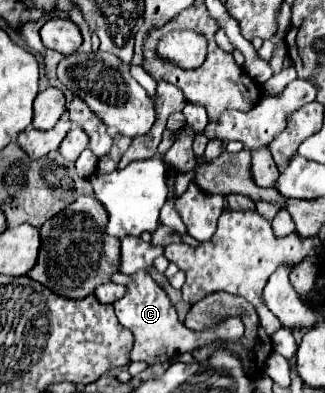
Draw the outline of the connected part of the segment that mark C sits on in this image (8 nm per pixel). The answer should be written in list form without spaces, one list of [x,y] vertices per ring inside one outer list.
[[[140,270],[134,272],[132,282],[126,284],[126,294],[114,302],[114,312],[118,322],[128,328],[134,336],[134,346],[130,352],[130,360],[132,362],[146,362],[146,364],[156,364],[156,362],[170,362],[174,356],[182,354],[182,352],[192,352],[194,348],[208,344],[212,340],[240,340],[244,334],[244,324],[240,318],[236,316],[228,316],[224,318],[220,324],[208,326],[204,330],[188,330],[182,322],[178,322],[178,314],[170,302],[170,298],[166,296],[166,292],[150,278],[148,272]]]

